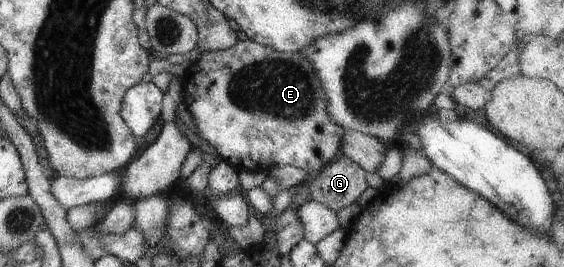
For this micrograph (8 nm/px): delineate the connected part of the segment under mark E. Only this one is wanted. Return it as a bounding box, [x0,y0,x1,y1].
[181,39,345,177]

